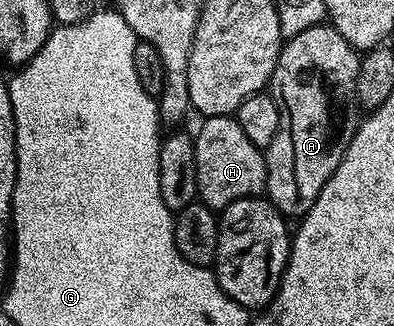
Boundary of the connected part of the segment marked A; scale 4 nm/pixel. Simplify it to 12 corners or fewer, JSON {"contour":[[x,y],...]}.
{"contour":[[329,23],[282,46],[264,193],[301,218],[360,114],[359,50]]}

